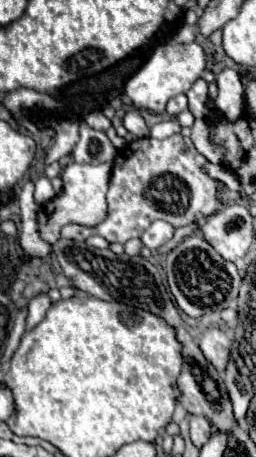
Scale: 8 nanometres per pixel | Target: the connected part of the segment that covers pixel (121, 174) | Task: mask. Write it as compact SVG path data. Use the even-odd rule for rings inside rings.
M172 134L164 140L154 138L138 138L130 144L126 144L122 150L118 150L112 166L112 178L110 178L110 190L108 190L108 216L98 226L80 226L80 224L68 224L62 230L62 238L66 240L86 240L92 234L98 234L106 238L108 242L128 242L130 238L138 238L154 220L166 220L174 228L186 226L190 222L198 222L210 214L214 214L220 208L220 202L216 198L216 186L218 182L208 178L202 170L202 164L206 158L194 148L192 140L182 134Z

